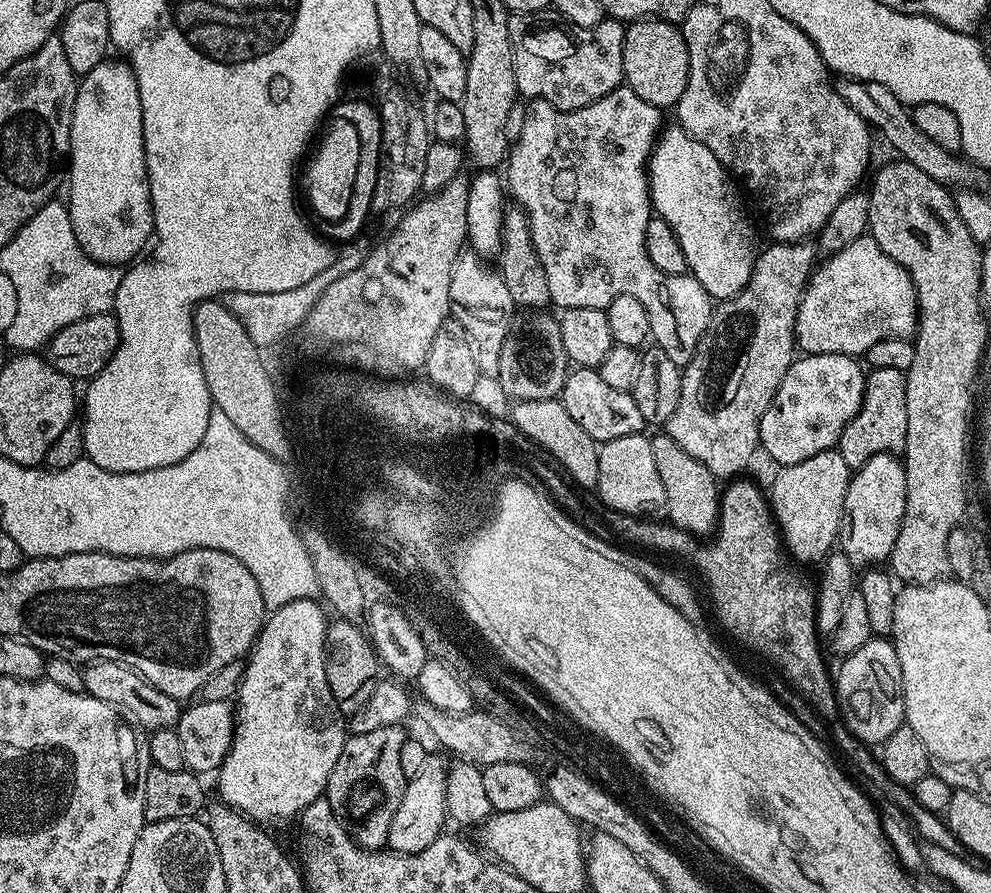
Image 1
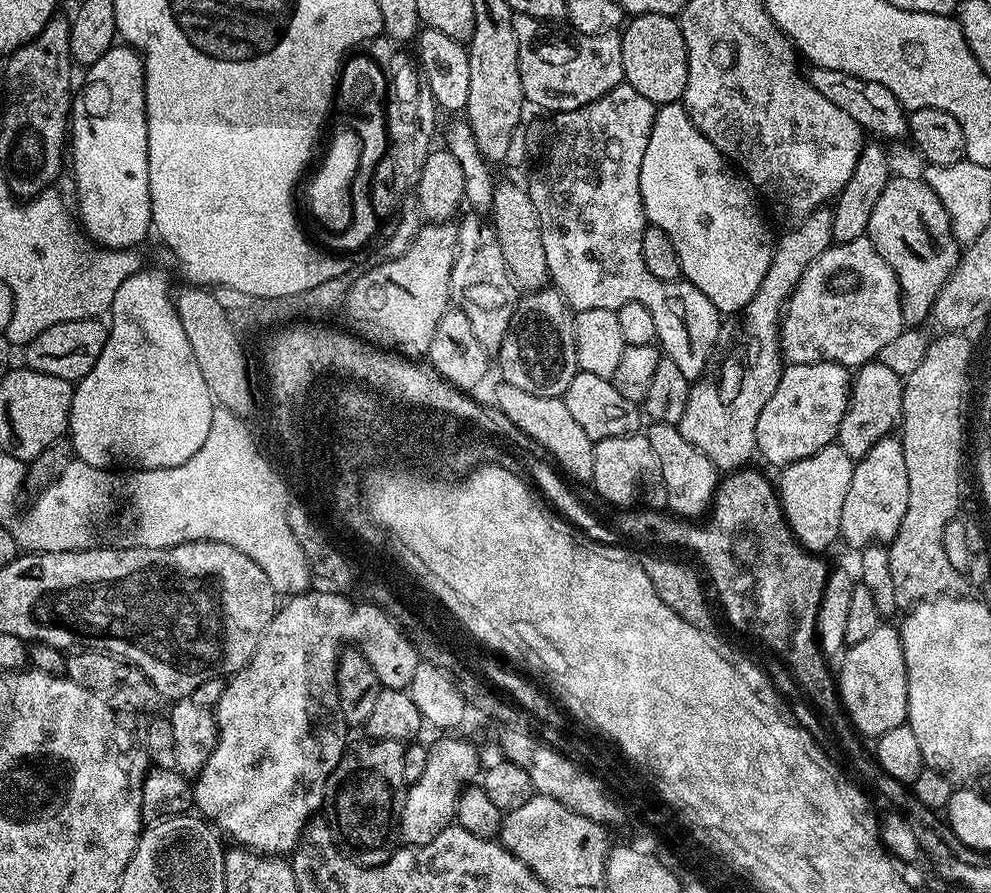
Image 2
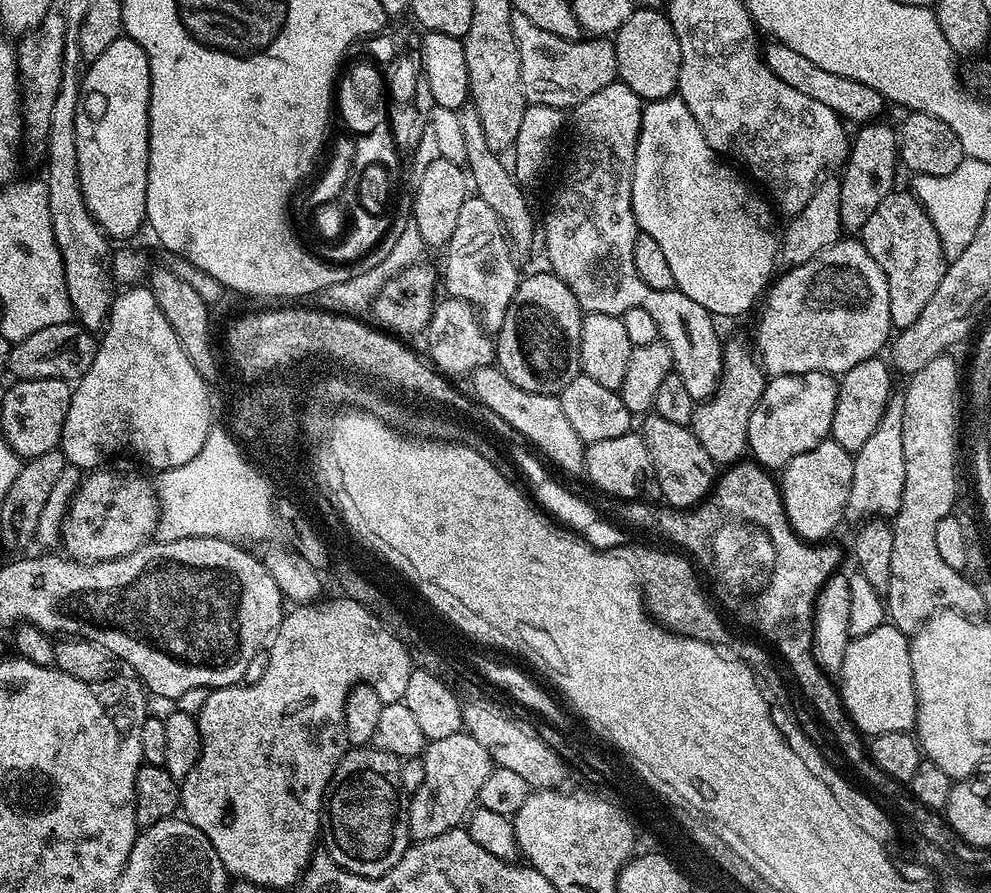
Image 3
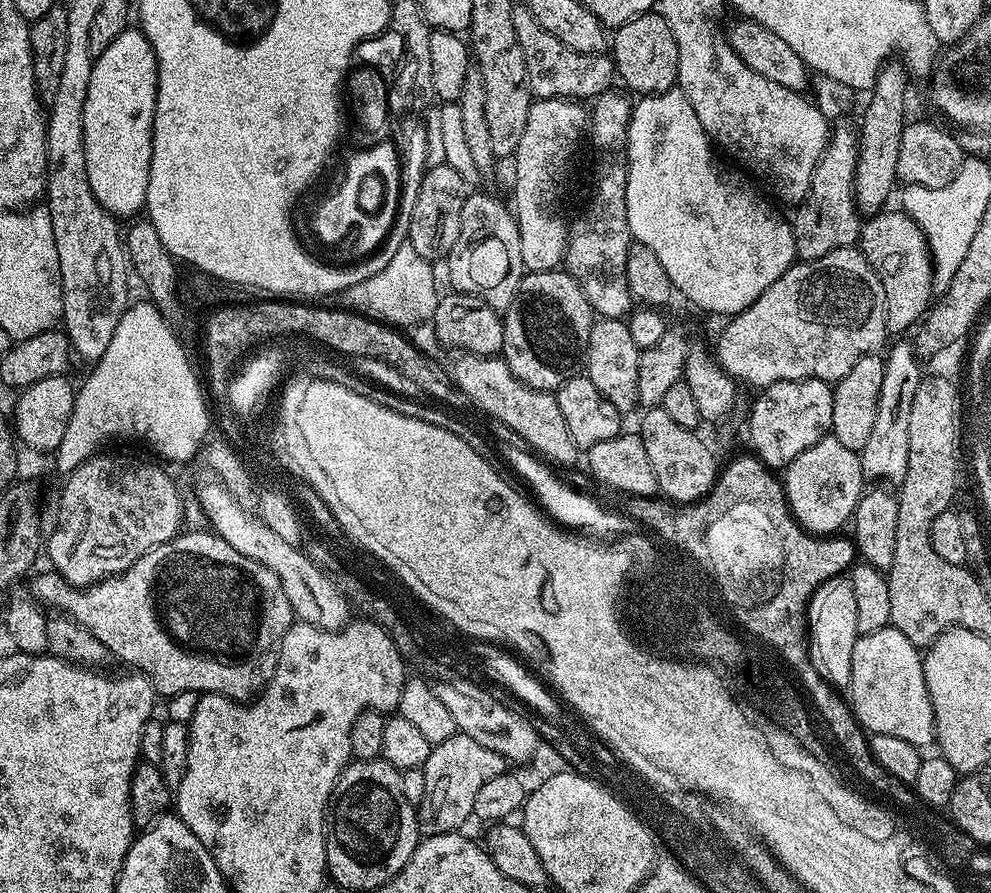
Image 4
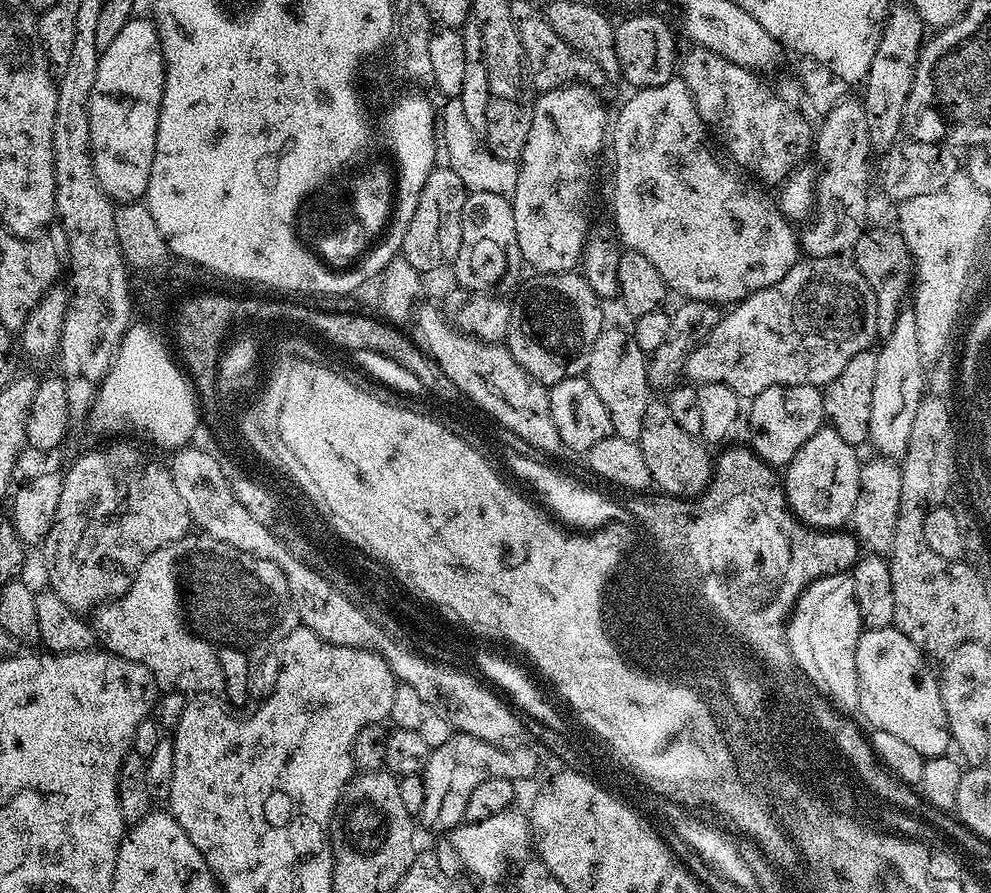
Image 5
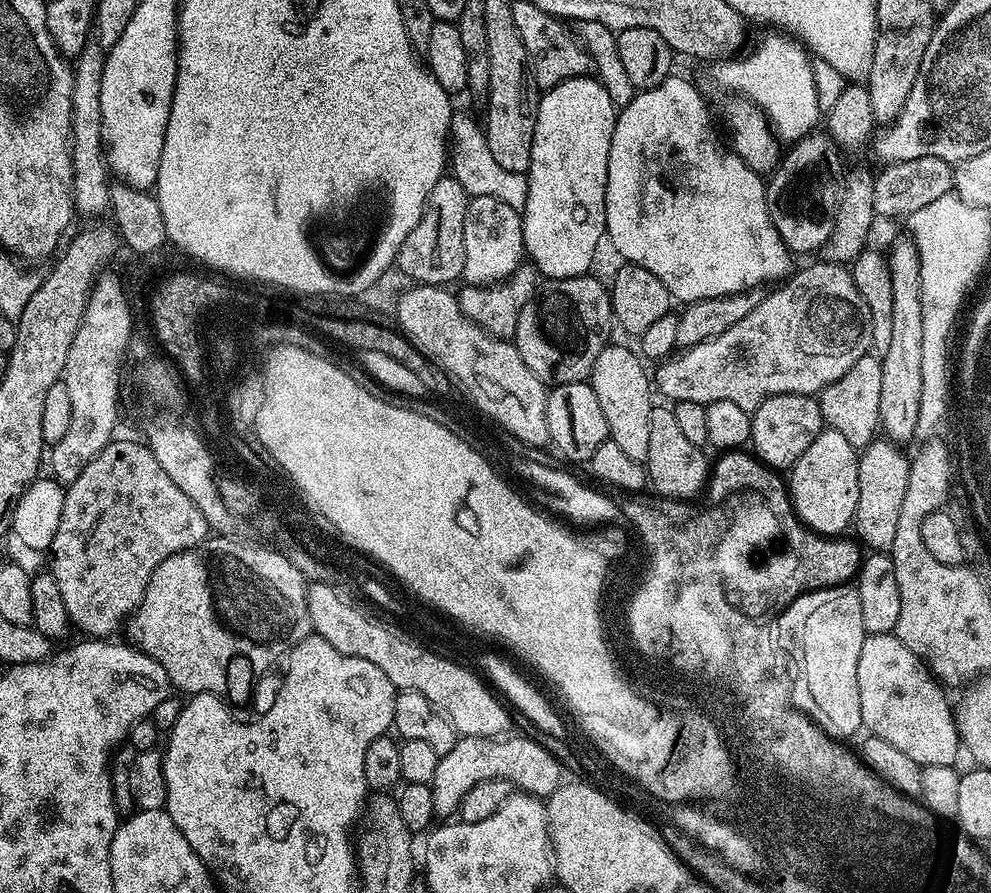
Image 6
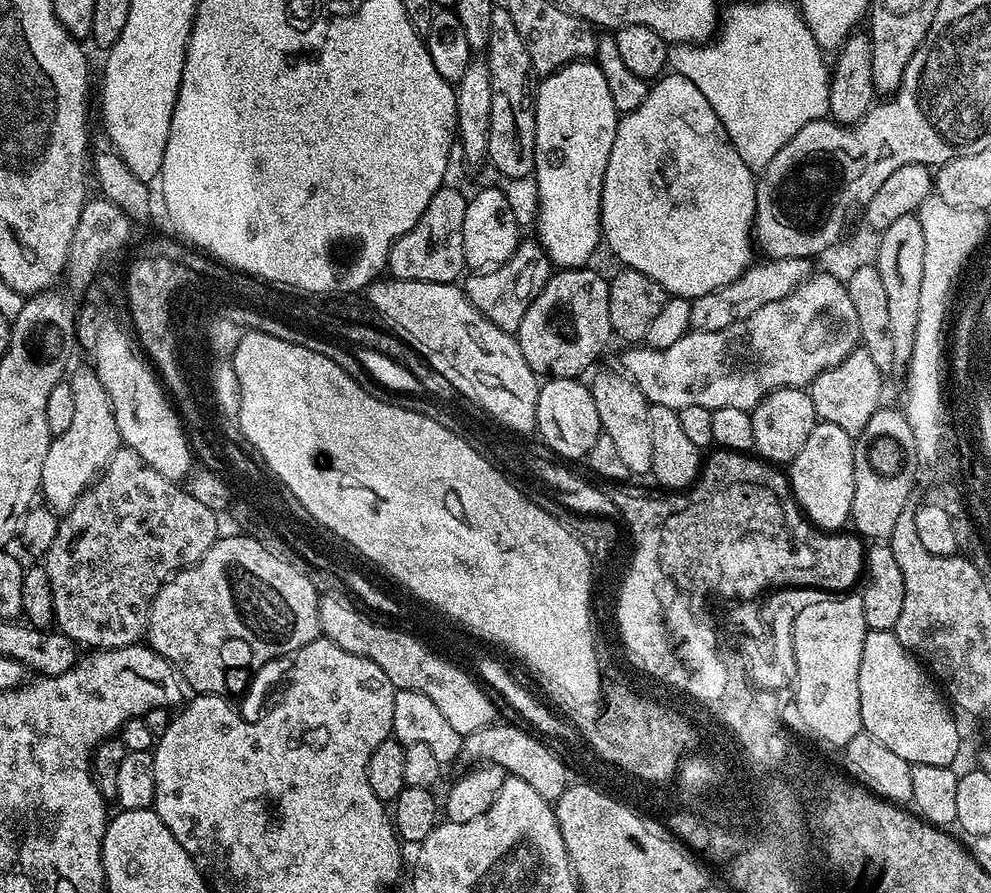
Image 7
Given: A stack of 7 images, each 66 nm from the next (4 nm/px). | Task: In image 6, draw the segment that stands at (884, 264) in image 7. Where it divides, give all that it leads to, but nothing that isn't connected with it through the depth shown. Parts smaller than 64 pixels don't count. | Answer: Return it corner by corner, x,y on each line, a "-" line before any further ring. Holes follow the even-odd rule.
900,234
887,249
892,283
892,325
890,338
883,345
881,397
878,401
880,428
893,441
911,441
921,416
922,392
922,294
920,293
920,259
911,235

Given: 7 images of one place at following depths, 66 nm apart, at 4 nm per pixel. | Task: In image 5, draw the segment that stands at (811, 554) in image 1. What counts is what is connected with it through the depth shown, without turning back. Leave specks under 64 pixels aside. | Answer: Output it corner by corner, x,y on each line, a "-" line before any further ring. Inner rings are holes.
831,426
819,428
814,438
799,448
786,466
788,473
782,476
784,495
797,520
817,530
836,530
851,521
860,493
862,456
856,452
853,445
838,438

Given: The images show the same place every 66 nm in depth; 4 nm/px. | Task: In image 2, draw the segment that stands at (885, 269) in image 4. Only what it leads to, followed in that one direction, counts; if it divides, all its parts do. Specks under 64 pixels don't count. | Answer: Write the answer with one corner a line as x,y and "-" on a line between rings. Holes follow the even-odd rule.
893,175
886,190
882,190
882,198
878,198
878,203
874,206
874,214
870,214
870,226
866,235
874,250
882,254
882,258
898,278
905,325
920,326
924,319
927,321
931,317
932,304
935,303
938,293
944,289
944,283
952,277
962,255
961,245
952,233
952,223
946,214
946,206
942,206
938,194
934,194
934,190
930,190
928,183
919,175

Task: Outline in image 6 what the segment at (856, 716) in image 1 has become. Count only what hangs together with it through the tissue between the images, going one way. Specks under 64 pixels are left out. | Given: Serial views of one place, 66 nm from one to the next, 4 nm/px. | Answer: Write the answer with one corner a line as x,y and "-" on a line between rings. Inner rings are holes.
894,634
865,635
862,654
858,654
858,694
862,698
862,725
865,729
868,728
871,735
886,738
922,766
955,765
956,755
962,752
954,708
951,703
948,705
948,696
943,690
945,691
941,681
929,672
927,664
919,660
909,648
902,646

